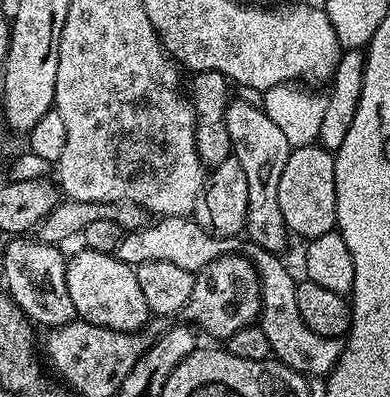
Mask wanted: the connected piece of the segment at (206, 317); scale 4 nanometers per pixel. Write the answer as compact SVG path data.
M225 252L214 258L205 268L194 271L193 290L189 292L189 300L181 311L184 318L196 331L208 334L211 338L225 340L233 336L233 332L241 332L241 328L252 325L259 317L259 309L263 303L263 293L259 287L259 273L255 266L242 253Z

